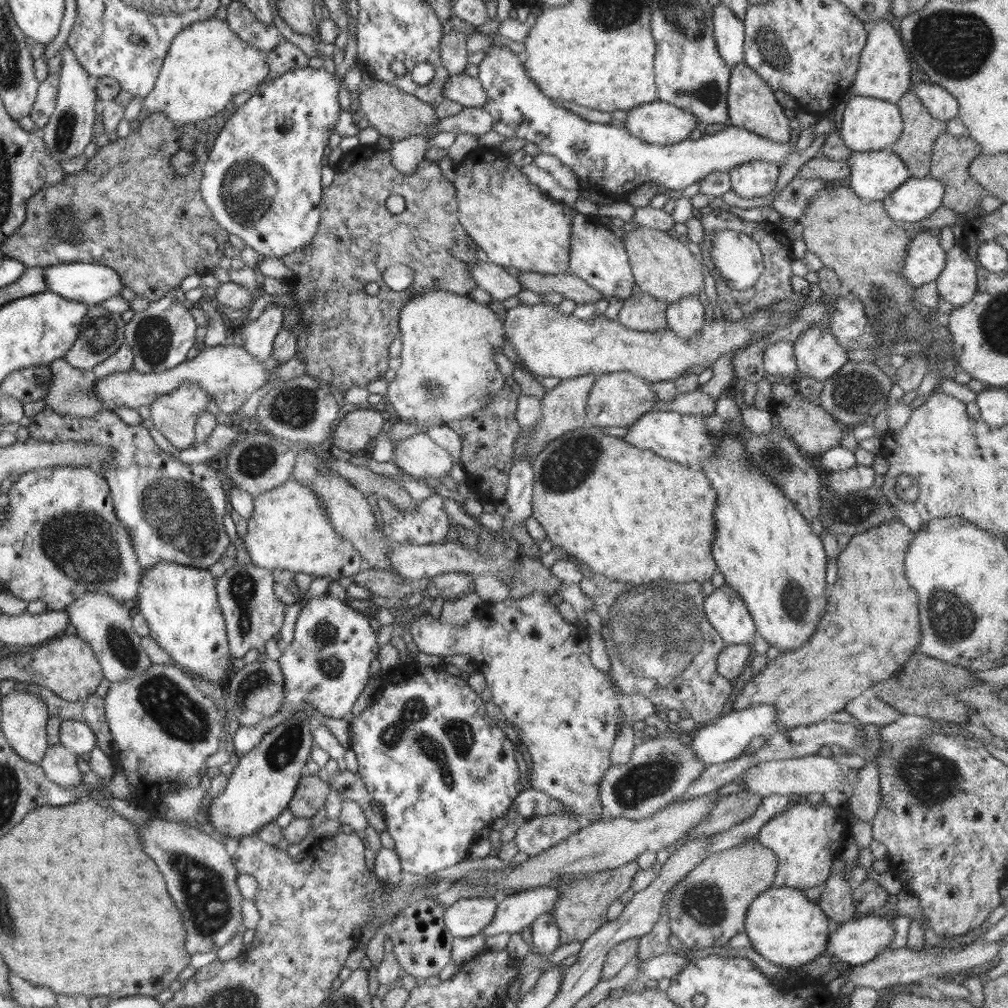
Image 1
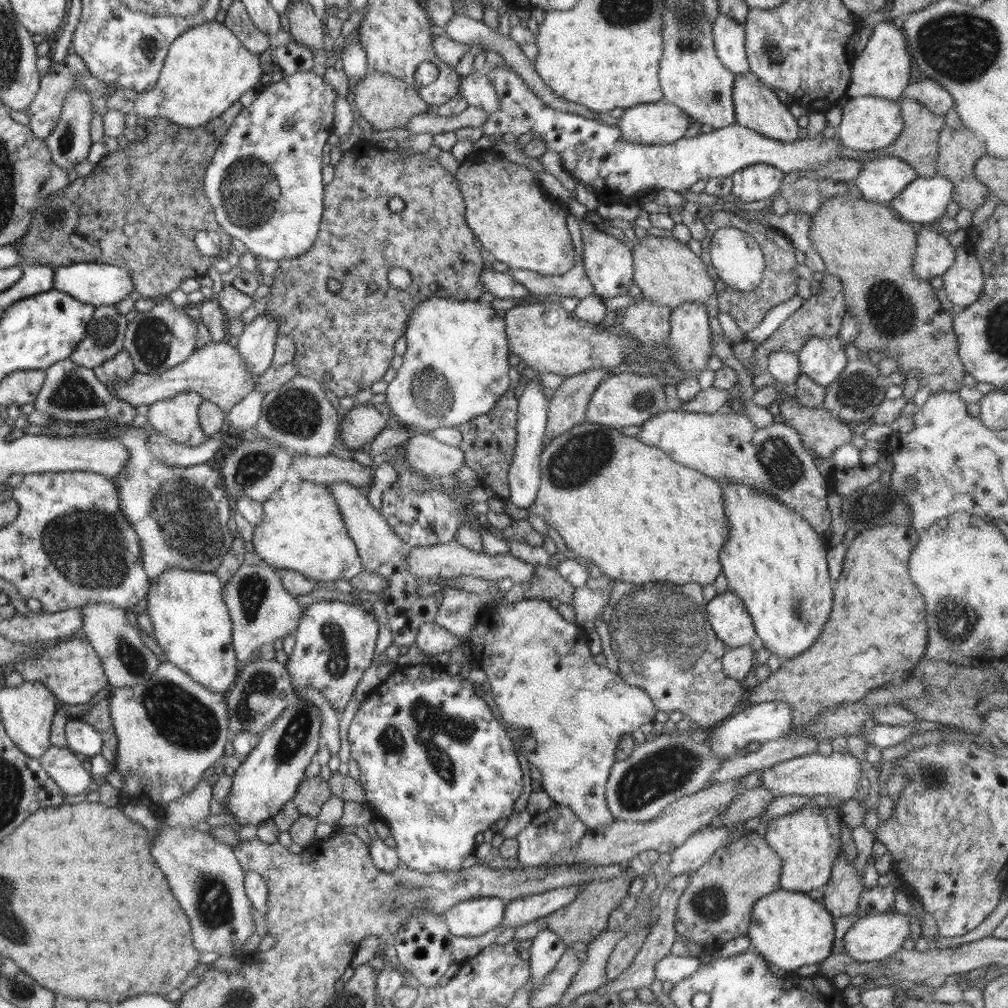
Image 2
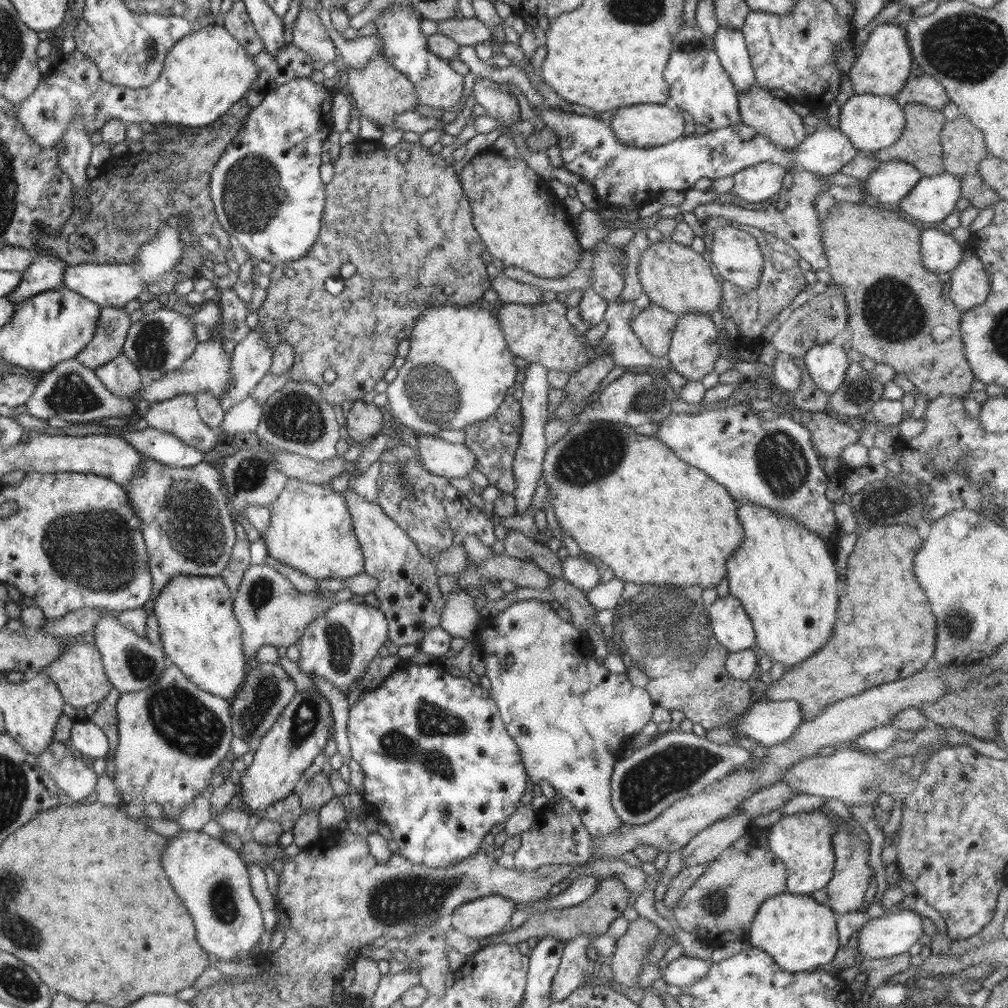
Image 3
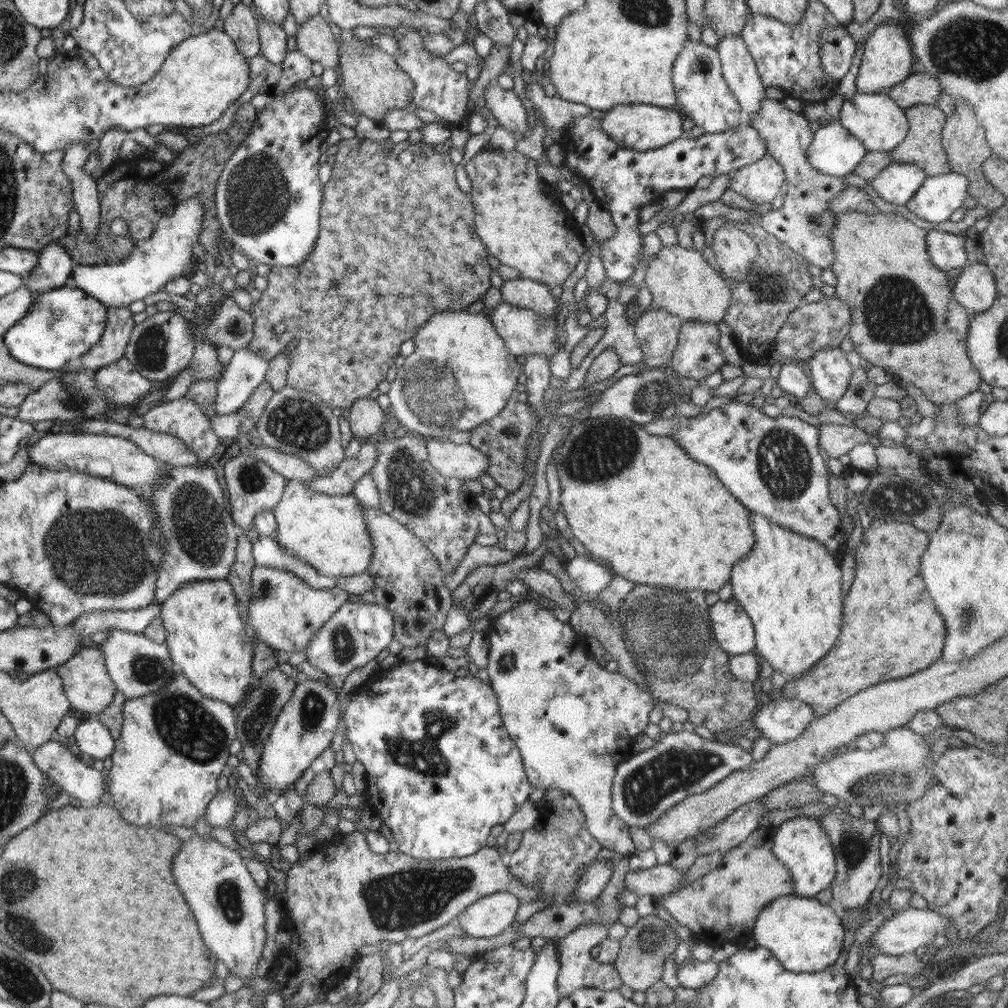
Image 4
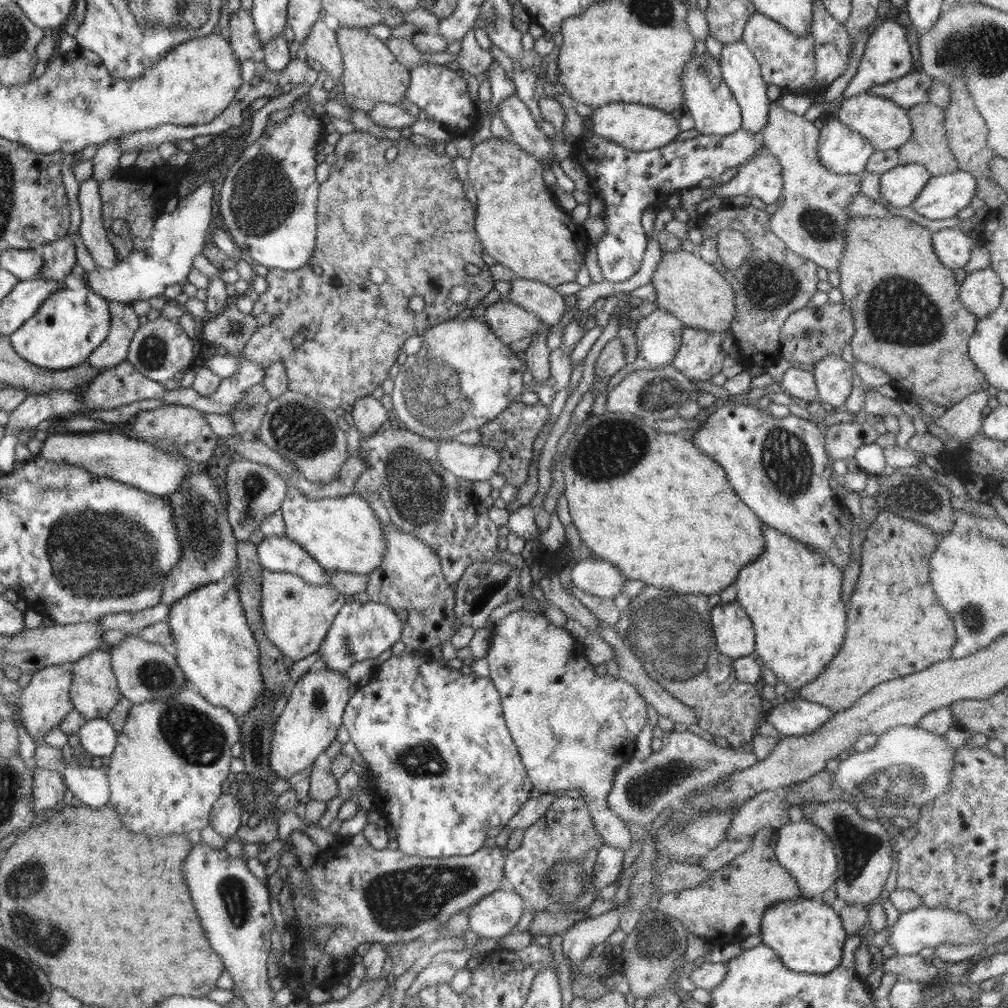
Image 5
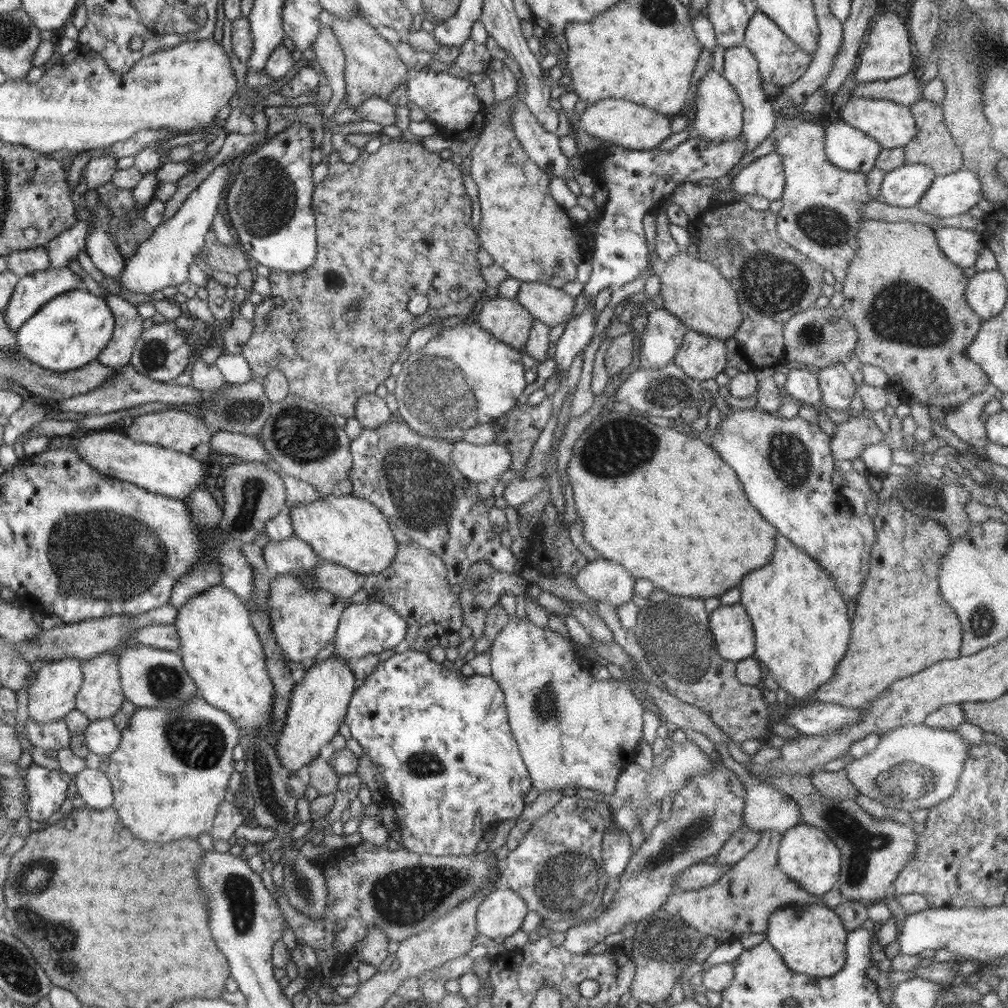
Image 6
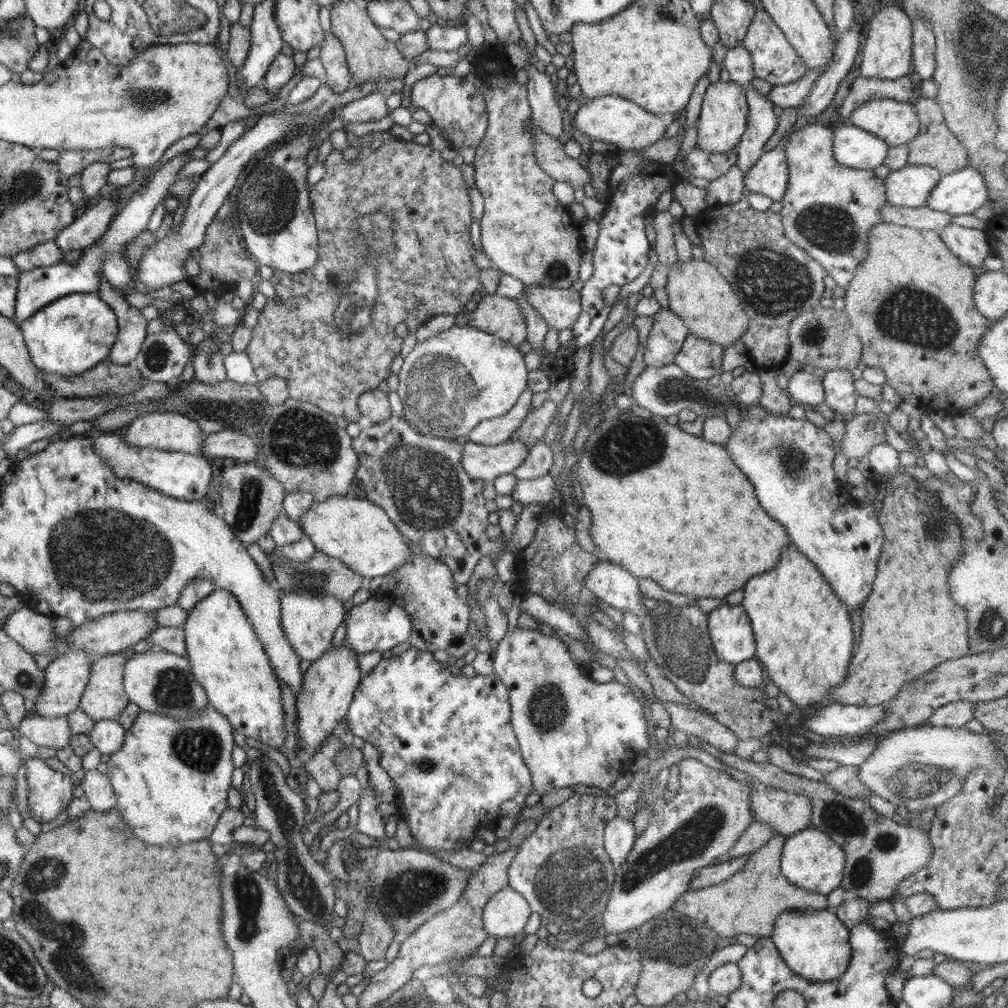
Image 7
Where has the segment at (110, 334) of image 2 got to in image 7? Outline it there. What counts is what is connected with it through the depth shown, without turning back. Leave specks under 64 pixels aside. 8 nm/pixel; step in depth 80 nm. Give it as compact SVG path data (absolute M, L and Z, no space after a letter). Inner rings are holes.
M100 276L100 287L97 296L115 312L118 323L118 336L107 356L114 364L129 364L137 357L142 343L148 334L141 310L136 309L126 301L124 296L117 293L109 284L106 276Z

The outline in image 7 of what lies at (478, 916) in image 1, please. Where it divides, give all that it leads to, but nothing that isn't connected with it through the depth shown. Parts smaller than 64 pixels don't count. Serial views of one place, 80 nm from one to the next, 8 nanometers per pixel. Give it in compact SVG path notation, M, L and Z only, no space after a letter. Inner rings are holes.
M509 886L496 892L483 910L484 930L489 936L506 938L524 931L532 909L528 901Z

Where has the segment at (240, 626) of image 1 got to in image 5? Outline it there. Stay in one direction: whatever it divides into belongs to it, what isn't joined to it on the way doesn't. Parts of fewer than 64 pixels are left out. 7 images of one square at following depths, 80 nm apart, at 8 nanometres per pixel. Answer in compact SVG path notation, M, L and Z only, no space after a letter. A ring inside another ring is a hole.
M262 572L260 610L268 640L295 662L317 652L345 603L344 595L328 585L312 586L303 578L286 572Z

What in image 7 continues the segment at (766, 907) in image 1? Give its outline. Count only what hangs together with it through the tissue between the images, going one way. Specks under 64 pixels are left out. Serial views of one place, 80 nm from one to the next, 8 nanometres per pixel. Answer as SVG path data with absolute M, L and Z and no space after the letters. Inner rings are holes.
M826 908L780 913L770 937L792 972L808 981L828 982L838 980L850 966L849 936L849 928Z

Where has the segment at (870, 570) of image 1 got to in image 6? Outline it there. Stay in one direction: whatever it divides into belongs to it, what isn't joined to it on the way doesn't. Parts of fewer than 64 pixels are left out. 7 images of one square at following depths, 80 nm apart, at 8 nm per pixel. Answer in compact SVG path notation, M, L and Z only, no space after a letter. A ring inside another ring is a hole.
M894 496L888 501L879 503L873 522L874 529L876 529L876 542L874 543L874 546L872 546L872 554L870 554L870 562L868 562L870 570L868 570L868 574L864 577L861 591L855 596L856 609L854 610L854 616L852 616L852 638L850 638L848 652L844 653L842 660L837 664L832 678L827 683L821 684L813 692L813 696L815 696L817 701L838 704L846 708L863 708L871 700L880 696L880 693L883 693L888 689L895 680L921 672L925 668L928 668L941 660L951 660L961 655L960 647L962 644L962 630L960 630L960 620L958 620L958 616L952 612L952 608L942 600L940 590L938 590L938 580L936 580L936 574L938 570L940 570L940 562L942 562L944 554L948 552L948 548L952 546L951 542L954 538L950 537L950 533L944 529L944 525L940 525L940 523L936 523L936 521L931 520L930 518L912 515L910 511L902 507L902 503L900 503L900 501Z

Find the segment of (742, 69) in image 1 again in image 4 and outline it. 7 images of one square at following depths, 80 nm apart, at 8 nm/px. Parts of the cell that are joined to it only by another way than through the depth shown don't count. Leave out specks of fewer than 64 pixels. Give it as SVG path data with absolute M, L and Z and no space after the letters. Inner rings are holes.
M764 97L761 100L760 110L751 116L749 125L753 126L759 132L760 138L762 138L764 144L766 144L767 153L778 160L785 170L785 180L788 191L786 192L786 198L782 207L777 210L772 209L769 213L757 213L755 216L752 216L752 212L748 210L733 208L717 200L716 202L703 204L693 213L699 220L710 219L715 222L720 221L721 223L730 222L735 224L736 222L749 222L757 219L757 222L764 227L766 232L773 234L780 242L787 244L794 252L804 257L810 264L819 266L822 269L828 268L829 266L831 267L835 256L833 244L829 236L837 217L836 214L829 210L829 202L835 199L841 190L849 187L844 184L844 176L822 174L808 162L808 148L810 148L810 144L812 144L812 140L814 140L815 132L810 129L810 122L804 114L796 113L788 109L784 105L783 100Z

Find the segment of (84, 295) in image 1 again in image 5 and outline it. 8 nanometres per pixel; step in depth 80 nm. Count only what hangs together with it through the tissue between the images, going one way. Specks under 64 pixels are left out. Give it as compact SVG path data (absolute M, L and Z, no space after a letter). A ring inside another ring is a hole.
M207 180L197 186L192 193L178 200L176 209L172 213L162 212L156 219L148 238L134 236L126 220L116 218L112 220L111 229L119 236L132 241L134 249L127 257L118 261L114 268L107 269L96 266L94 271L85 271L90 289L97 296L108 302L146 301L154 297L162 297L166 287L184 283L190 270L200 263L200 254L206 249L210 238L212 224L212 201L214 196L213 182Z

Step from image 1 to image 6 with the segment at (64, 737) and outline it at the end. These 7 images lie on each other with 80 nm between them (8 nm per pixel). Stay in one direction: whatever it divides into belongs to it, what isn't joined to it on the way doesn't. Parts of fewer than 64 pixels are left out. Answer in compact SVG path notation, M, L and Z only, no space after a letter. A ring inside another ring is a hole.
M111 718L90 721L83 734L90 752L103 758L114 752L121 741L121 731Z

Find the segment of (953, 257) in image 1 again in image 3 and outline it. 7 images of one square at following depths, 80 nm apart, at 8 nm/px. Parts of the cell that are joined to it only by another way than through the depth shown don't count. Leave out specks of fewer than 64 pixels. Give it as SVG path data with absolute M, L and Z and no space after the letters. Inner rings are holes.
M964 250L964 258L950 271L948 297L956 306L971 309L987 299L990 279L983 263L976 255Z

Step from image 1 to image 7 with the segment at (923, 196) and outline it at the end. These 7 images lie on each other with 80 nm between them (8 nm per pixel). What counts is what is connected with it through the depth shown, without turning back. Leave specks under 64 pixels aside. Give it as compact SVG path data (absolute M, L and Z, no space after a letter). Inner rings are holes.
M966 166L958 172L943 175L927 198L926 205L932 210L958 216L973 213L989 199L983 176Z

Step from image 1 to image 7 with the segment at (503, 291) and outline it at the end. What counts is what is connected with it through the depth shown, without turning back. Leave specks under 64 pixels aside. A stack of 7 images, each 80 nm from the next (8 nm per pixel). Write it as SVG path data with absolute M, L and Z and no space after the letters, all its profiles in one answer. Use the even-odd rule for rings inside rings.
M526 287L523 292L552 329L571 328L582 312L582 296L574 289Z

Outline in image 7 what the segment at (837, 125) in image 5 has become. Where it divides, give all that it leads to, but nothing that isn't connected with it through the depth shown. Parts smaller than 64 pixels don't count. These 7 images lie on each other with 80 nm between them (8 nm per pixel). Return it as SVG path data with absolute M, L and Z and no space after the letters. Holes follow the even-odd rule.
M852 124L833 127L835 159L844 166L873 170L883 164L890 147L883 139Z

